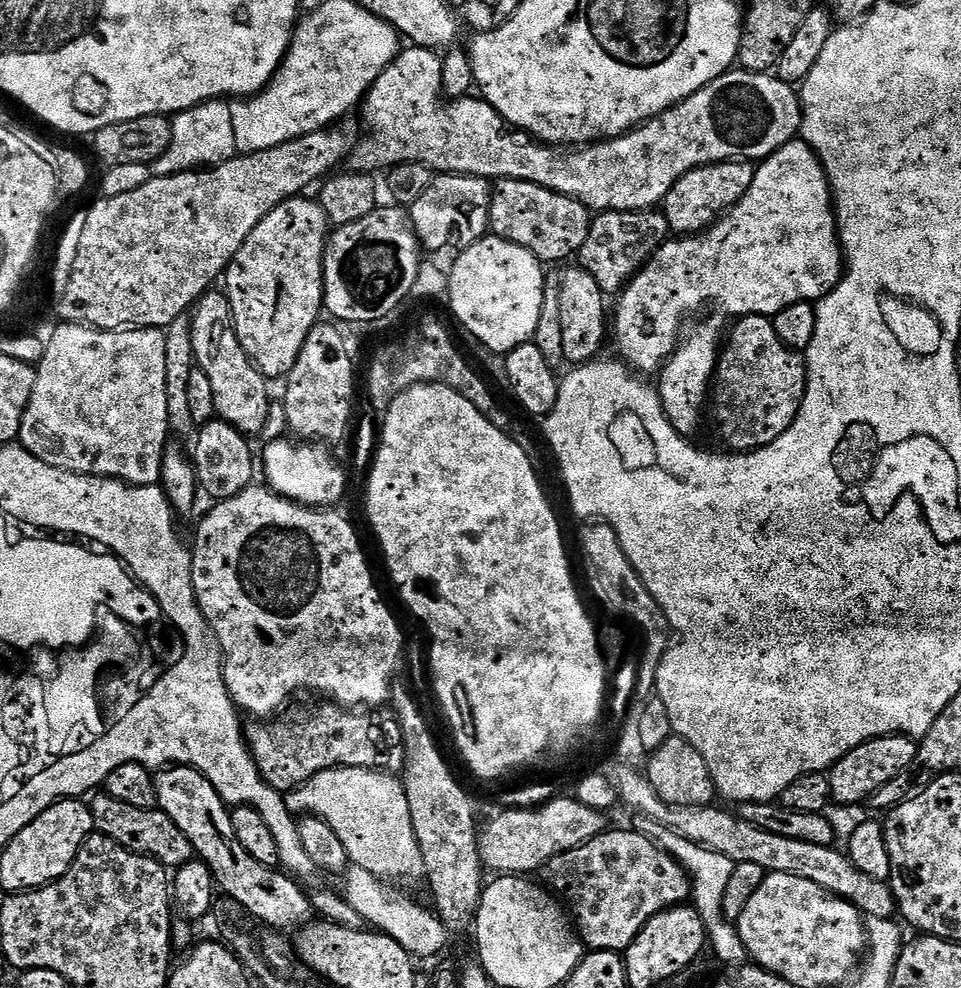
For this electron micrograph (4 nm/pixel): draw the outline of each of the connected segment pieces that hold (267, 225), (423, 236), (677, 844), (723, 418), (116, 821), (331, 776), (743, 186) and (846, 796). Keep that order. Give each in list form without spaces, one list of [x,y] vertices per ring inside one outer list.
[[[315,199],[283,200],[246,238],[226,269],[226,295],[245,354],[269,381],[287,378],[324,308],[324,249],[330,221]]]
[[[440,174],[432,185],[410,206],[417,238],[425,249],[440,252],[443,248],[463,250],[490,232],[494,188],[483,176]]]
[[[637,815],[635,817],[636,824],[634,824],[635,831],[642,832],[644,835],[649,836],[652,840],[656,841],[664,851],[671,853],[673,857],[681,865],[683,865],[685,872],[688,873],[692,882],[692,895],[691,899],[694,901],[694,907],[703,919],[704,929],[708,934],[708,946],[713,950],[715,956],[722,962],[726,962],[728,966],[738,966],[745,963],[749,959],[748,950],[741,940],[739,929],[735,923],[728,921],[724,915],[723,902],[729,899],[730,892],[728,887],[731,886],[732,880],[736,876],[736,864],[730,858],[726,858],[726,854],[718,854],[714,850],[710,850],[706,846],[702,846],[698,842],[690,842],[690,838],[686,838],[681,832],[676,832],[672,828],[666,827],[662,822],[654,822],[649,816]]]
[[[741,316],[733,324],[728,345],[719,353],[714,377],[716,424],[733,453],[747,454],[786,434],[808,389],[808,365],[797,349],[786,347],[778,338],[769,317]]]
[[[96,794],[92,798],[90,807],[96,823],[95,831],[99,835],[114,838],[114,842],[126,846],[140,856],[152,856],[169,870],[178,869],[193,859],[192,843],[186,838],[186,834],[182,834],[182,830],[178,830],[178,826],[174,826],[174,822],[165,812],[156,808],[130,806],[130,802],[120,802],[118,798],[107,794]]]
[[[327,768],[287,793],[293,814],[317,816],[334,830],[346,846],[349,861],[378,878],[425,875],[424,860],[411,822],[406,790],[388,770]]]
[[[725,162],[723,164],[707,164],[687,172],[666,194],[662,211],[667,218],[669,229],[677,237],[695,236],[708,231],[721,216],[732,211],[750,190],[756,177],[757,165],[752,162]]]
[[[893,734],[876,736],[862,746],[851,748],[845,756],[828,769],[826,775],[830,782],[833,801],[840,804],[860,804],[877,795],[880,788],[894,778],[898,778],[914,762],[917,741],[910,736]]]

